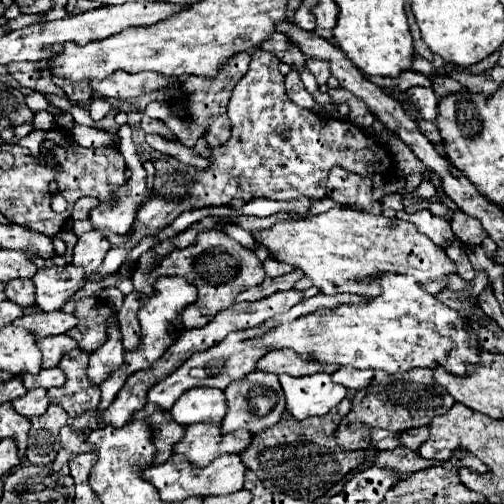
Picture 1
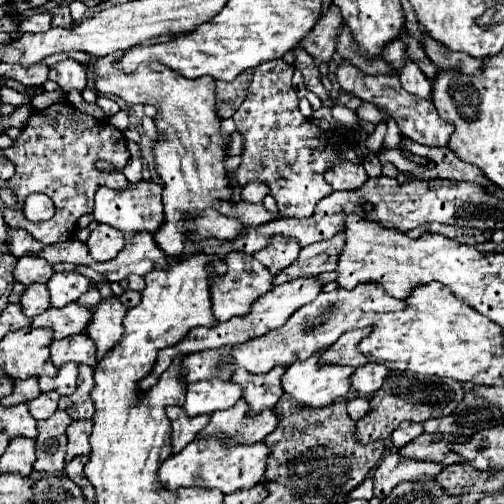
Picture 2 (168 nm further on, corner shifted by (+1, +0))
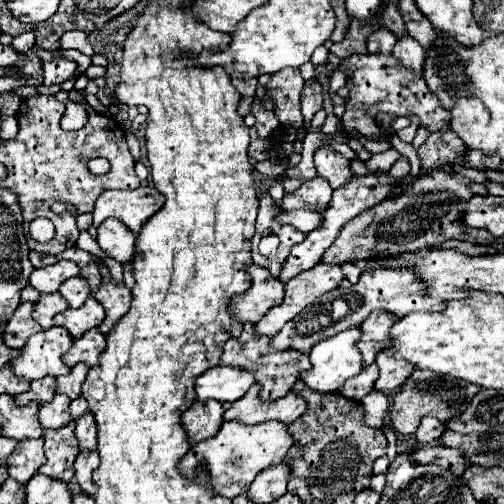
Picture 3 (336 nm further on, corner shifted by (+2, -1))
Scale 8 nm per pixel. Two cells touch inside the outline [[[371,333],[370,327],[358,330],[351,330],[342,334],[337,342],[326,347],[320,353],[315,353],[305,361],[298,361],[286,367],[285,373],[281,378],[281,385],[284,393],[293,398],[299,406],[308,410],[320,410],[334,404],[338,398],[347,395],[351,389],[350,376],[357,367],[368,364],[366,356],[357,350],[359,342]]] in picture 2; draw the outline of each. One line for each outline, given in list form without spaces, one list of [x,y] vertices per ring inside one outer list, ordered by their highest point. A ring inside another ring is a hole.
[[[370,327],[345,332],[337,339],[337,342],[320,351],[319,364],[335,364],[353,367],[354,369],[368,364],[367,357],[361,354],[361,351],[357,348],[359,342],[369,333],[371,333]]]
[[[315,353],[305,361],[298,361],[286,367],[281,378],[284,393],[293,398],[299,406],[308,410],[320,410],[334,404],[338,398],[347,395],[351,389],[350,376],[354,368],[335,364],[320,365],[320,353]]]

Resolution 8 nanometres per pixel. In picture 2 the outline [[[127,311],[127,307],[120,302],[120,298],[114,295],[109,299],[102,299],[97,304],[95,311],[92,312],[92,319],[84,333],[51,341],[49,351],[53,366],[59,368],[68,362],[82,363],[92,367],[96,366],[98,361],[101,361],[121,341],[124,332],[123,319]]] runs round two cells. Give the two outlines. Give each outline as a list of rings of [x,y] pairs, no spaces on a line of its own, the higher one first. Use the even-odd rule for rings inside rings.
[[[113,295],[109,299],[102,299],[92,312],[92,319],[85,333],[96,346],[97,361],[101,361],[121,341],[124,332],[123,319],[127,311],[120,298]]]
[[[85,332],[52,340],[49,351],[51,362],[57,368],[68,362],[82,363],[92,367],[98,364],[96,346]]]

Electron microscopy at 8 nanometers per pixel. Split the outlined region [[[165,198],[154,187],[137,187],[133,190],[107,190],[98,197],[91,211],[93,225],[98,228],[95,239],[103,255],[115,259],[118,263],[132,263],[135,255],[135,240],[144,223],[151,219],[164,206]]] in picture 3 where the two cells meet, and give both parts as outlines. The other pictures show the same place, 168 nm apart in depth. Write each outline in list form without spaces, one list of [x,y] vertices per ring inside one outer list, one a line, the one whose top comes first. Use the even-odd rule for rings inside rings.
[[[154,187],[133,190],[107,190],[98,197],[91,211],[93,225],[98,227],[105,219],[118,219],[132,234],[139,234],[144,223],[164,206],[165,198]]]
[[[114,218],[105,219],[97,228],[98,237],[95,240],[103,255],[121,264],[132,263],[137,234],[132,234],[125,223]]]

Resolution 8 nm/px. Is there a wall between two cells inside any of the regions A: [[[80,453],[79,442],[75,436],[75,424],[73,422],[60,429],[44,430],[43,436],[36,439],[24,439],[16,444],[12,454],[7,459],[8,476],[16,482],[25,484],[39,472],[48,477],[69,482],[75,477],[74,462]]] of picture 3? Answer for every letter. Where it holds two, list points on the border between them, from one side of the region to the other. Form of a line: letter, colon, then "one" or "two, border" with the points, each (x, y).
A: two, border (43, 436), (45, 459), (39, 467), (39, 471)

